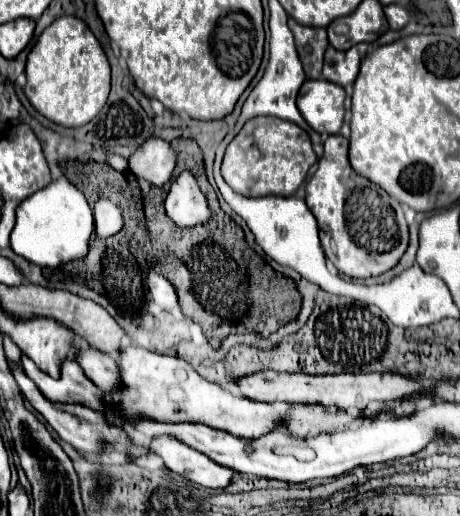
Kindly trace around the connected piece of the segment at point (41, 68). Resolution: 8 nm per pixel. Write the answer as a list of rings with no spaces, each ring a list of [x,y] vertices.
[[[61,16],[43,30],[27,56],[25,96],[49,120],[61,126],[83,126],[93,120],[109,96],[109,60],[89,26],[75,16]]]

